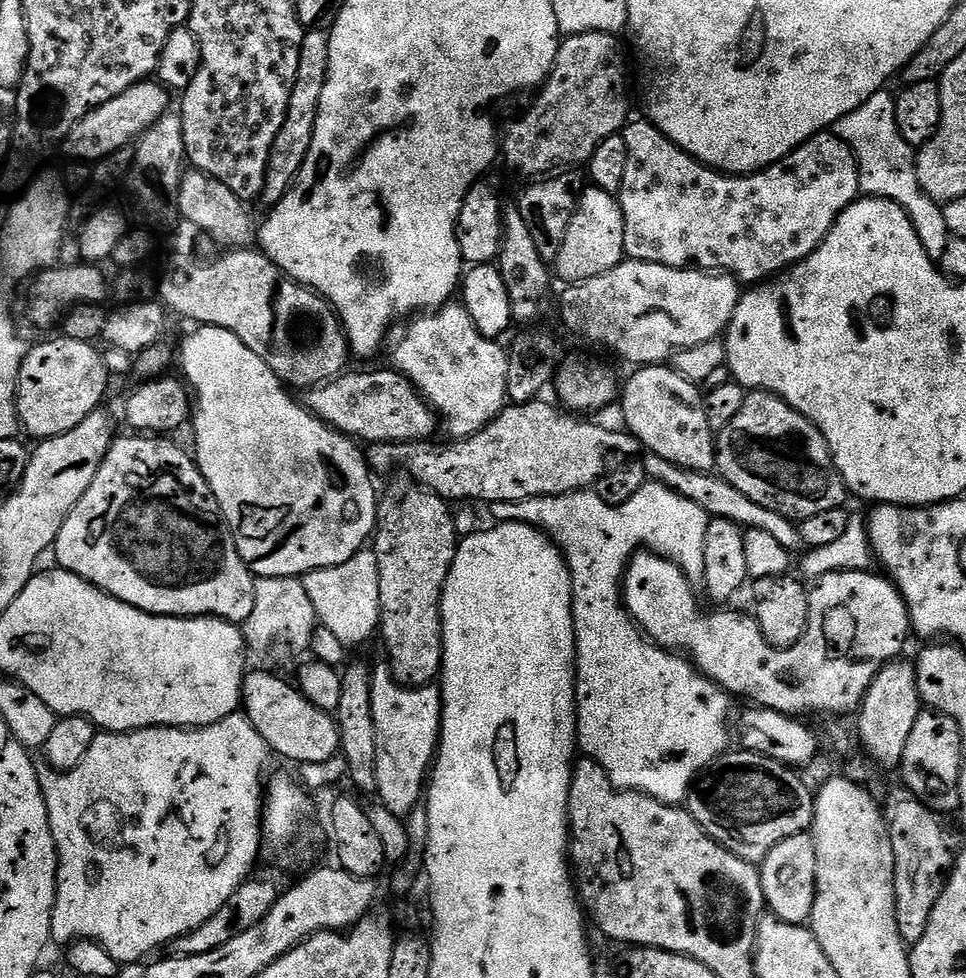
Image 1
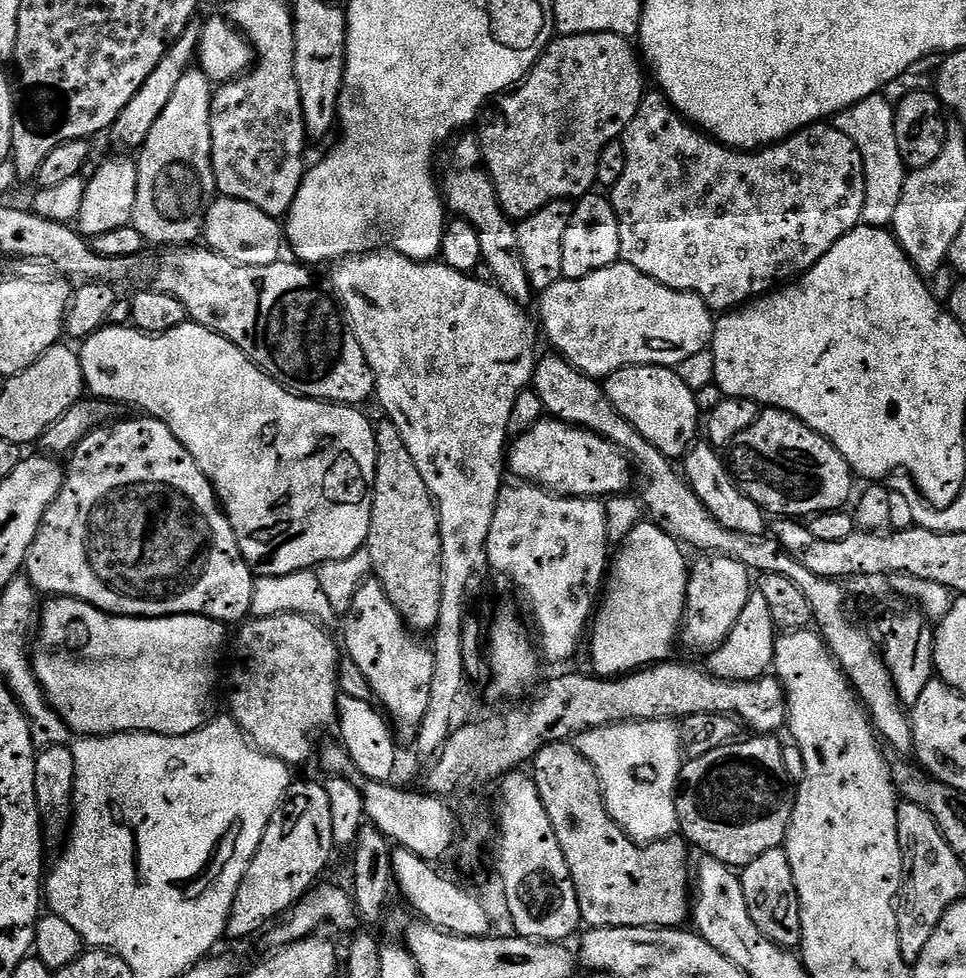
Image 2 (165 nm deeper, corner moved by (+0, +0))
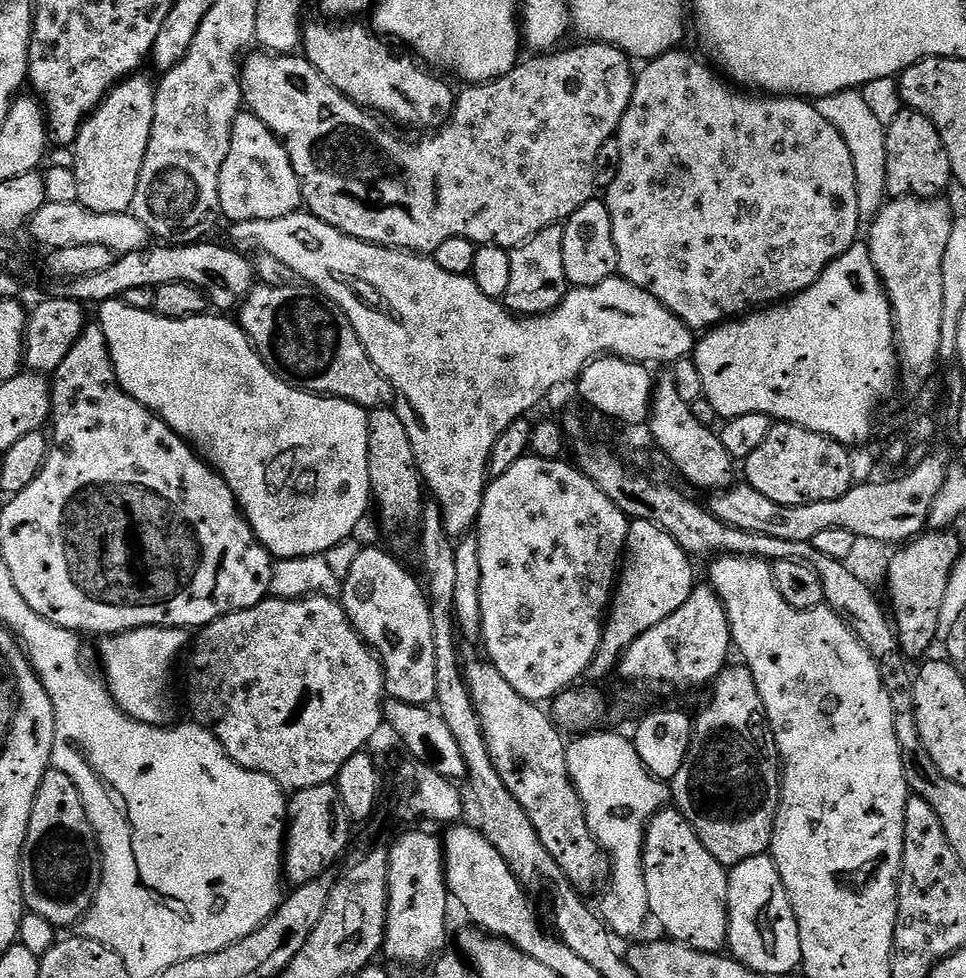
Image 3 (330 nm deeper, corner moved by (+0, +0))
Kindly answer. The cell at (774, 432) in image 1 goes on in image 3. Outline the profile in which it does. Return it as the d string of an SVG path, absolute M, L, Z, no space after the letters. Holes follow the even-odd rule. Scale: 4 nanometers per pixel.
M783 422L773 423L770 434L766 434L766 439L762 441L762 446L750 454L742 462L744 468L743 479L758 494L766 494L770 502L778 502L782 506L802 506L810 502L830 502L830 498L842 498L853 486L850 466L849 449L837 440L832 440L829 436L823 436L817 432L806 430L797 424L785 424Z

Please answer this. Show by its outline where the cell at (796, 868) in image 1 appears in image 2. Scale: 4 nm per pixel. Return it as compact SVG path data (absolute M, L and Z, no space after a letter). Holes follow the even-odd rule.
M783 847L766 850L766 854L747 864L742 870L742 883L754 926L758 926L766 938L780 947L795 949L800 942L800 899L794 886L794 874L790 870L790 858L786 858Z

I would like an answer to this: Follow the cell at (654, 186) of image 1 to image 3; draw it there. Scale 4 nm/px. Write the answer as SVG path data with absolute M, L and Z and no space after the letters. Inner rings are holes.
M684 51L667 52L647 61L641 67L644 68L641 72L639 69L634 94L630 98L630 106L626 106L618 133L622 146L622 167L618 169L618 178L614 178L614 182L606 189L606 203L614 234L619 275L646 294L658 298L658 302L662 302L662 306L673 312L687 328L711 330L718 324L783 302L809 288L822 274L822 270L834 262L834 258L846 254L846 250L857 243L859 236L856 235L860 232L862 221L858 214L854 158L850 158L850 150L846 142L842 142L842 134L838 134L838 130L834 130L830 122L818 114L815 103L795 96L755 96L734 90L733 85L725 82L711 63L703 64L698 57Z

